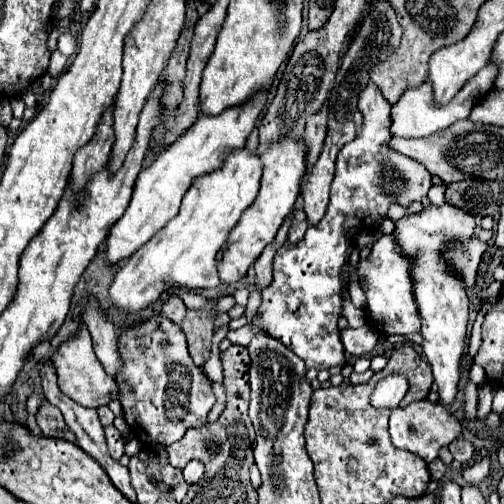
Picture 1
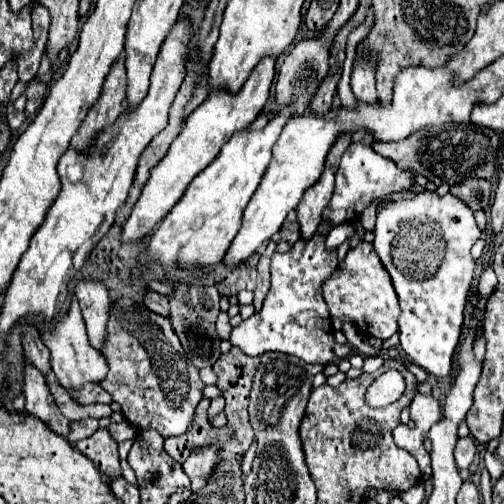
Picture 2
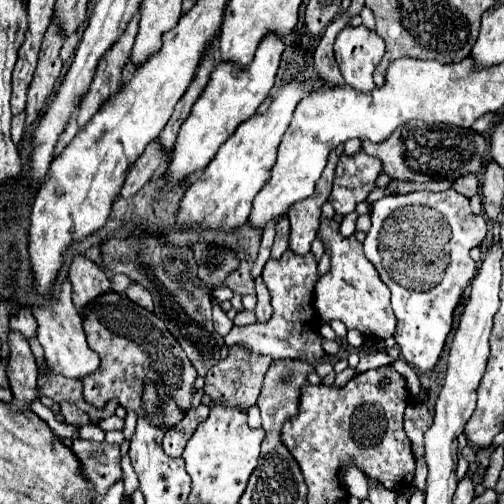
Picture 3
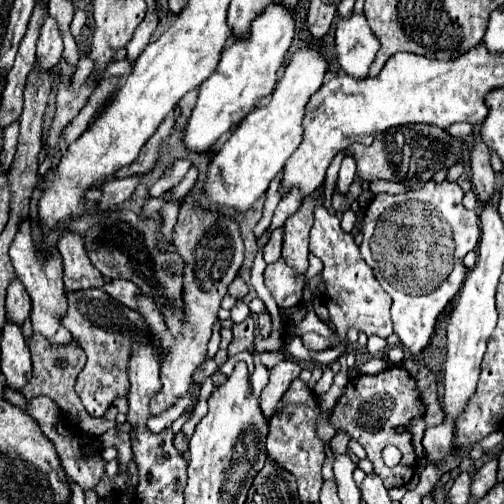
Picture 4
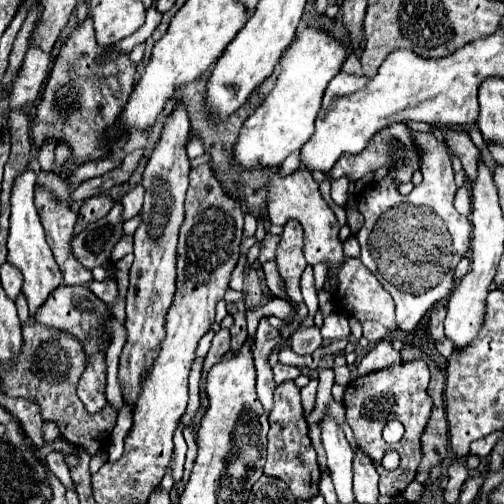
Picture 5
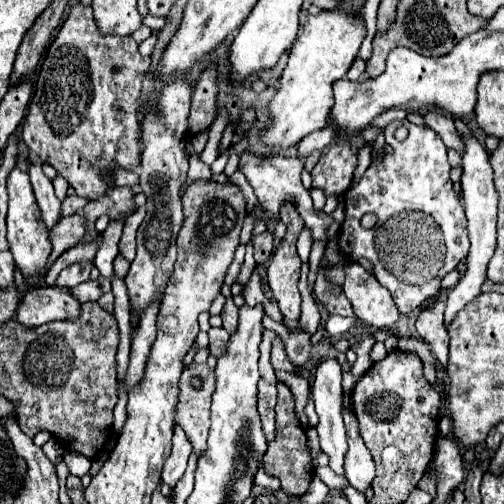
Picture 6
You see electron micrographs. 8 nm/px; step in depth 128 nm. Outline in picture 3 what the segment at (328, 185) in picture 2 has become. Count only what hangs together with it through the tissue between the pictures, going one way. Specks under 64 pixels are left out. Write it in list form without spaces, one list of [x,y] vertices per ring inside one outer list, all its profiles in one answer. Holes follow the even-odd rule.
[[[342,144],[330,152],[328,164],[326,164],[326,168],[324,168],[324,172],[316,184],[316,192],[312,196],[308,196],[306,200],[292,204],[292,208],[288,210],[290,250],[296,254],[310,252],[310,246],[312,246],[316,232],[318,232],[318,226],[320,226],[320,208],[330,196],[332,180],[334,180],[334,168],[336,168],[342,152],[344,152]]]

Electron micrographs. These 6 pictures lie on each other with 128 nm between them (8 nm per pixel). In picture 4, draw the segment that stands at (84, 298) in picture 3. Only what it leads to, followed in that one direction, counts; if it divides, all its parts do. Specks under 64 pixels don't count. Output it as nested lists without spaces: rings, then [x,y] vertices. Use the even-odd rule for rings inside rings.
[[[68,232],[60,238],[58,250],[64,260],[64,286],[66,292],[78,292],[86,288],[102,288],[106,282],[100,270],[92,266],[84,252],[84,244],[80,244],[80,236]]]

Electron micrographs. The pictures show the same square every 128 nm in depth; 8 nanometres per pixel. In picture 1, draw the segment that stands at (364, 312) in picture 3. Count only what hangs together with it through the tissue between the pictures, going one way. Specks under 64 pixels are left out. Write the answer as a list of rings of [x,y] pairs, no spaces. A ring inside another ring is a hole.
[[[384,234],[370,250],[368,260],[360,260],[358,276],[368,278],[366,306],[372,328],[380,334],[418,334],[420,332],[420,312],[414,298],[414,280],[410,276],[412,258],[400,252],[398,240],[394,234]]]

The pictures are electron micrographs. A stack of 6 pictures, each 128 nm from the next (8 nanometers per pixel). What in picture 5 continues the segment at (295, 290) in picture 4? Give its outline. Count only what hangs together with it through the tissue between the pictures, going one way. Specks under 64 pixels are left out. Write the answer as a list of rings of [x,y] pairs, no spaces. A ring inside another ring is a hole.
[[[266,262],[266,264],[262,266],[262,270],[264,270],[264,278],[266,278],[266,284],[268,284],[268,288],[272,290],[272,294],[278,296],[278,298],[282,298],[282,300],[288,300],[284,282],[280,280],[280,272],[278,272],[278,268],[276,268],[276,262]]]

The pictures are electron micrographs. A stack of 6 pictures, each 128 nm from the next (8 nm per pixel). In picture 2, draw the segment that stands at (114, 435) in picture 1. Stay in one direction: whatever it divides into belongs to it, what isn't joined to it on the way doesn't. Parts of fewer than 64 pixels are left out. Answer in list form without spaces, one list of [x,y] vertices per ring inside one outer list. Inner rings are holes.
[[[106,428],[96,430],[90,438],[84,438],[76,442],[76,448],[88,456],[102,474],[106,476],[118,476],[120,474],[120,462],[118,462],[118,442],[110,436]]]

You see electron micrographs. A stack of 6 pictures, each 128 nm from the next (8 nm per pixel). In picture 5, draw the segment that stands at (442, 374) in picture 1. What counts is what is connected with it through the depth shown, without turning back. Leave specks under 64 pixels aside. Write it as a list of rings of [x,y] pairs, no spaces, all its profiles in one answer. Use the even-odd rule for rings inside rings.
[[[416,132],[414,142],[422,150],[422,184],[414,186],[414,190],[408,196],[402,196],[398,192],[390,176],[366,186],[358,200],[358,210],[364,214],[364,226],[356,234],[362,248],[362,264],[366,264],[380,280],[380,284],[392,294],[396,302],[396,324],[398,330],[402,330],[404,334],[414,334],[426,312],[434,308],[438,300],[446,298],[452,292],[454,272],[444,268],[442,262],[460,262],[472,246],[472,222],[466,216],[458,214],[454,208],[454,194],[458,188],[454,184],[452,162],[448,158],[446,148],[436,140],[434,134]]]

